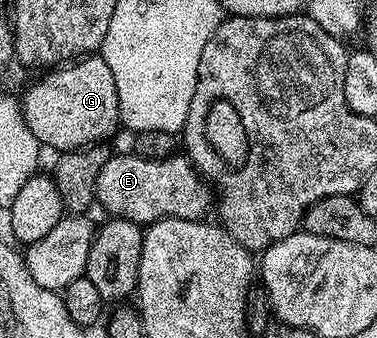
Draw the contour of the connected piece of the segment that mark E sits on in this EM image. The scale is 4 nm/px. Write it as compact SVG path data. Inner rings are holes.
M129 151L121 157L109 156L102 171L98 171L96 201L108 212L109 218L121 217L147 227L163 217L187 221L207 218L208 208L214 205L214 193L187 156L173 155L159 161Z

